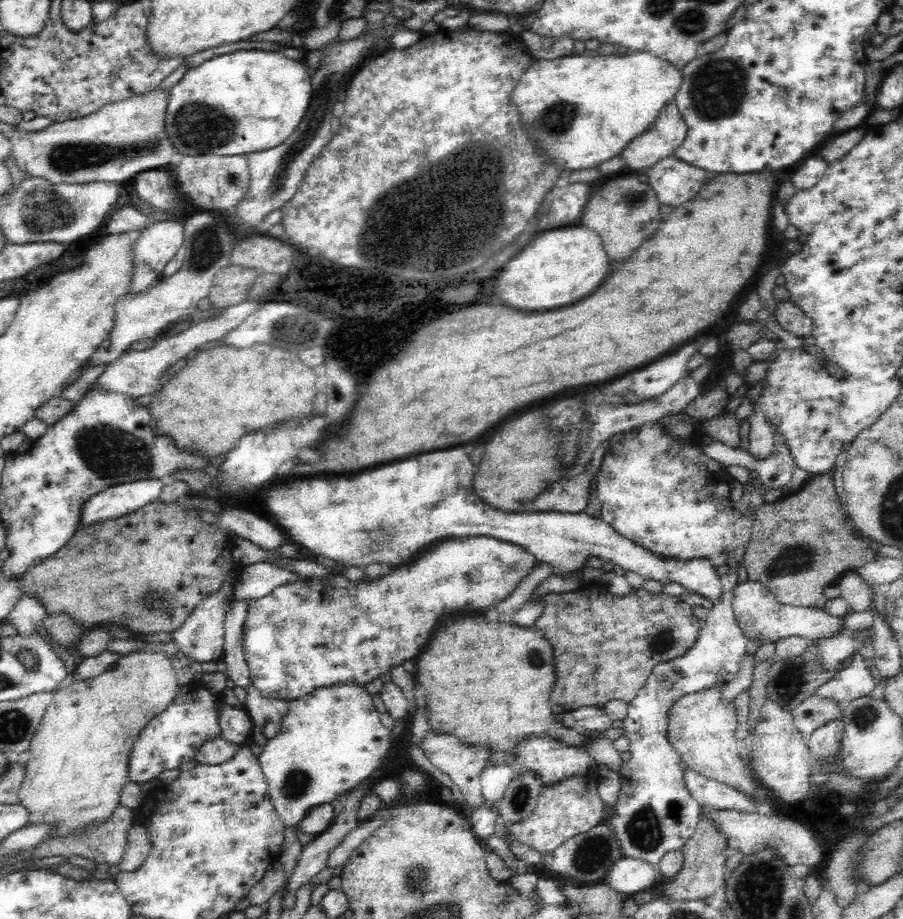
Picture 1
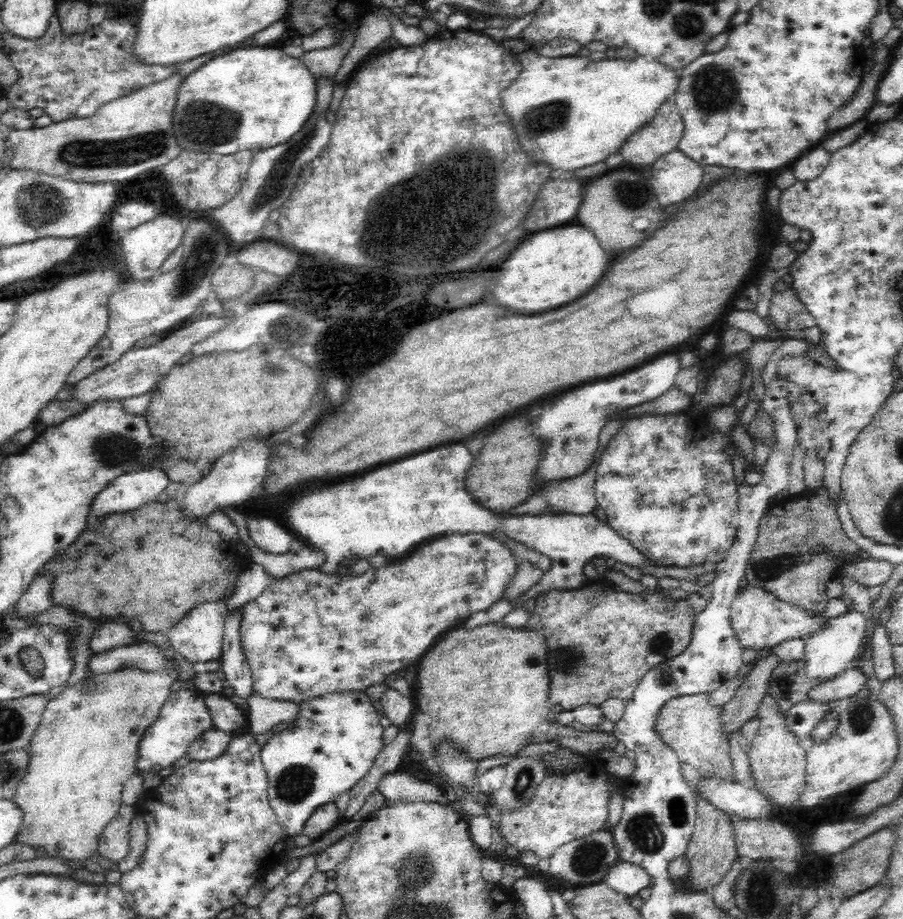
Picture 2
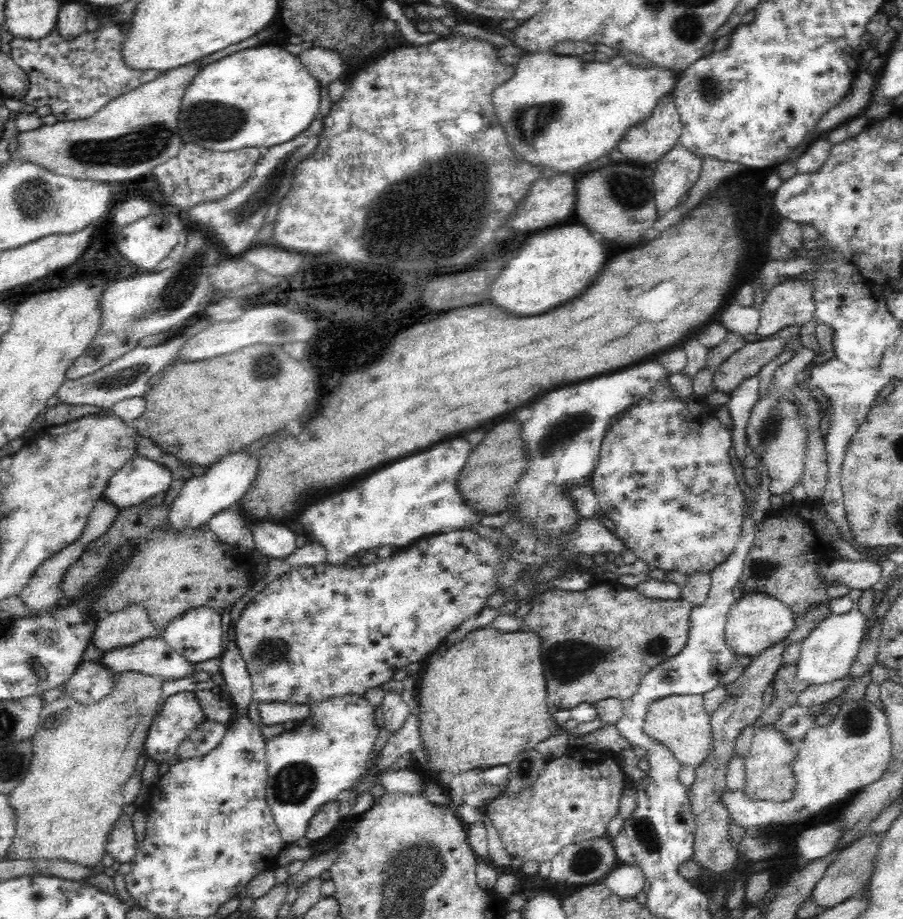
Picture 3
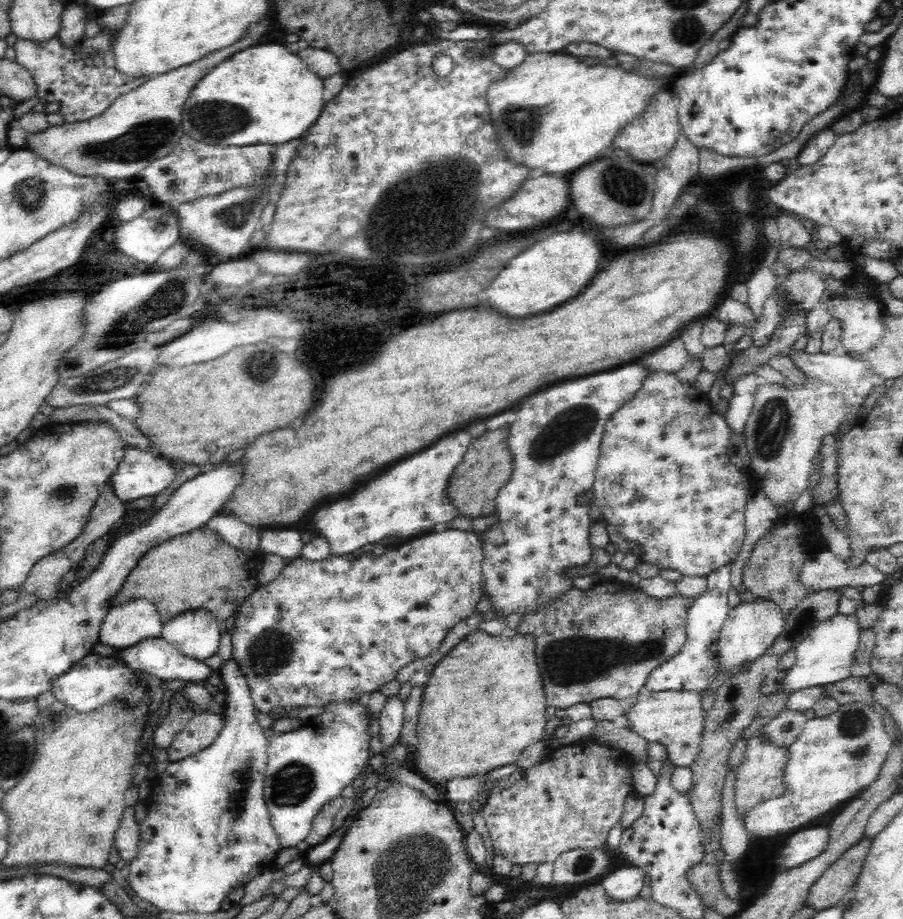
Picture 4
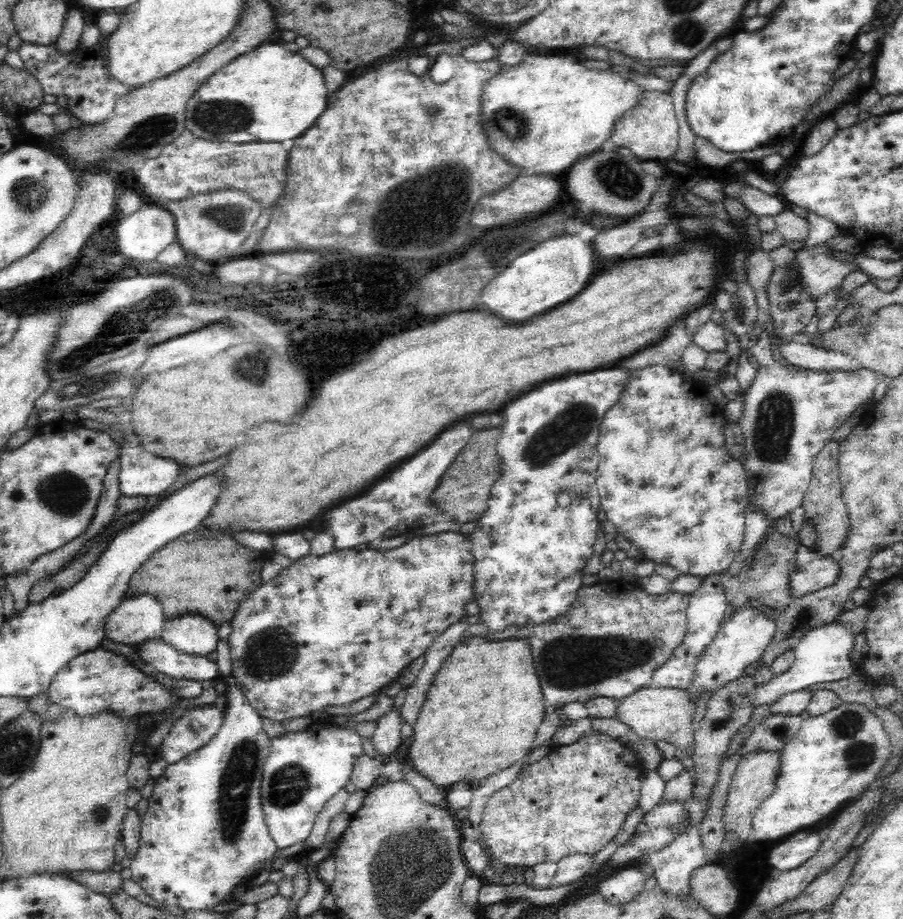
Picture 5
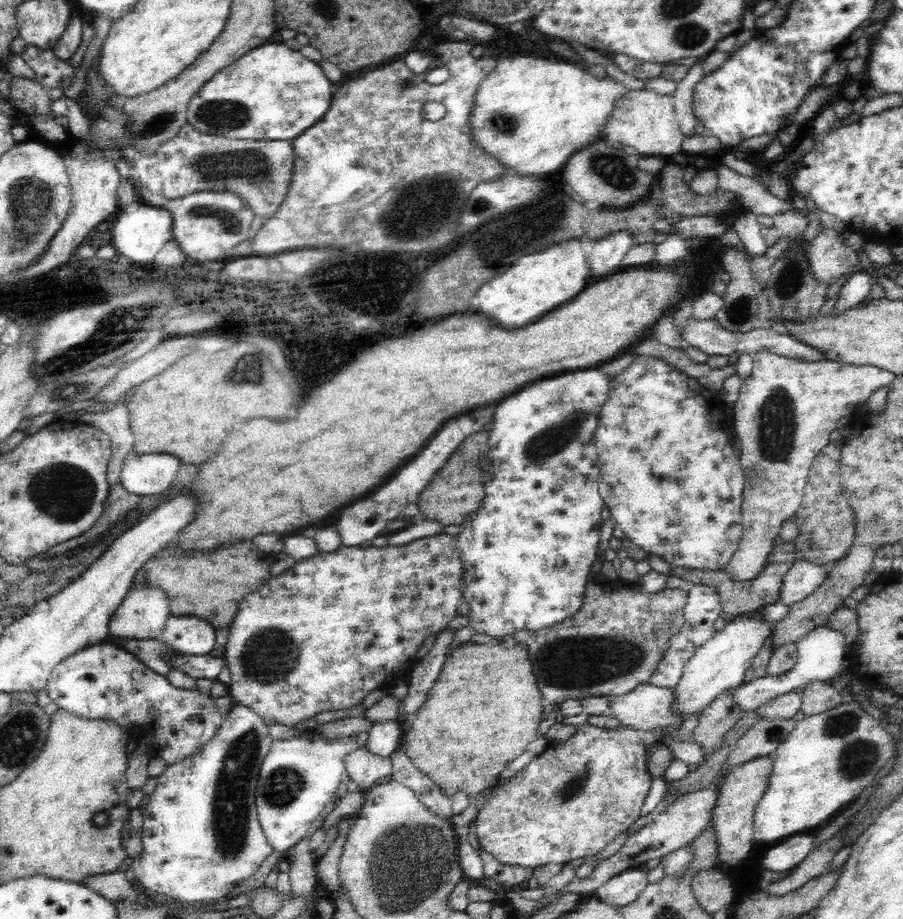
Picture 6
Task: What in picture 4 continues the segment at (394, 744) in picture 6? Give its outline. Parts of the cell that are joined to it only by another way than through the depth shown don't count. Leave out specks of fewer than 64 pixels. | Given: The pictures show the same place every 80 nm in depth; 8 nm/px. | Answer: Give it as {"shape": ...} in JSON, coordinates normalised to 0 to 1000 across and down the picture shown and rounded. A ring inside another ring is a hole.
{"shape":[[[442,756],[429,758],[427,766],[419,779],[424,816],[433,813],[442,803],[447,786],[447,763]]]}

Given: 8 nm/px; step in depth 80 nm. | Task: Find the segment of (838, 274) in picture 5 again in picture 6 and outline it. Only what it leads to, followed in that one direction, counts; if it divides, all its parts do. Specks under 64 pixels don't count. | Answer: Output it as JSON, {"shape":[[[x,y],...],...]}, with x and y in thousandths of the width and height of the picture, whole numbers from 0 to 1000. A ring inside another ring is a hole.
{"shape":[[[914,248],[896,263],[894,286],[898,288],[904,306],[921,310],[935,296],[952,292],[949,274],[932,264],[934,254],[924,248]]]}

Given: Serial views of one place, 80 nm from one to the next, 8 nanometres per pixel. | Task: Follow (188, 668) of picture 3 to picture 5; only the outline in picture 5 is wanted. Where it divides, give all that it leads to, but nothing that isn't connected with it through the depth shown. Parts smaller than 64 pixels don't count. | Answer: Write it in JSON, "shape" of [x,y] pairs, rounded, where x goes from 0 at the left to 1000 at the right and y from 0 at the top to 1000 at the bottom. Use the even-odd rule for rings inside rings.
{"shape":[[[178,694],[163,696],[153,702],[157,720],[188,738],[206,740],[241,740],[241,724],[229,714],[213,714],[197,709]]]}

